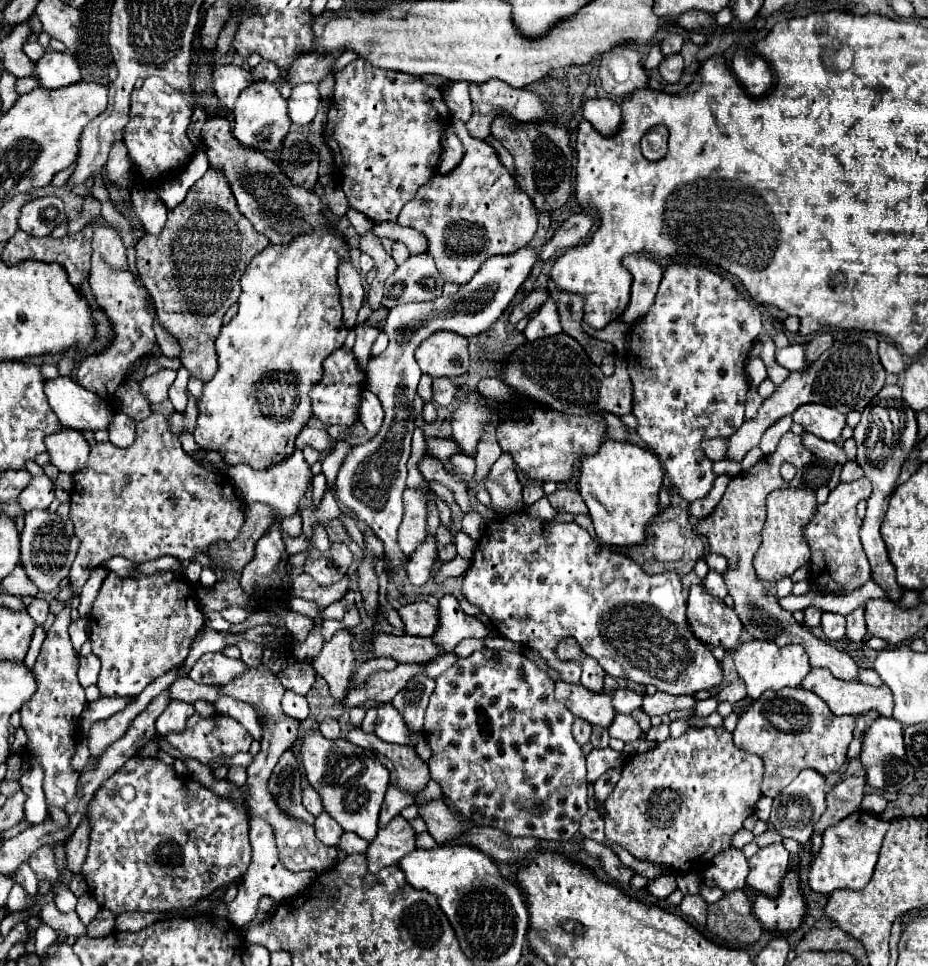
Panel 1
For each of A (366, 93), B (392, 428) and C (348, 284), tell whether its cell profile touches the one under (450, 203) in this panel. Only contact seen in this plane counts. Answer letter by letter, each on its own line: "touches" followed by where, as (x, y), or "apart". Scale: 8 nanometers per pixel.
A: touches (415, 194)
B: touches (489, 258)
C: apart

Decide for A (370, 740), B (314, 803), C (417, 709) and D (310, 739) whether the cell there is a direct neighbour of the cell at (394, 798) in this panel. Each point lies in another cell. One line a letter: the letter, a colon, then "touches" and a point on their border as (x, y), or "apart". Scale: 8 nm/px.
A: touches (402, 789)
B: apart
C: apart
D: touches (381, 806)

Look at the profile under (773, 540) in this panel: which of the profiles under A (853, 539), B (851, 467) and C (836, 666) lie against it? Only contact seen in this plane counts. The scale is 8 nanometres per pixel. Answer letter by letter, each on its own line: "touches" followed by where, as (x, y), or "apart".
A: touches (803, 534)
B: apart
C: touches (761, 530)

